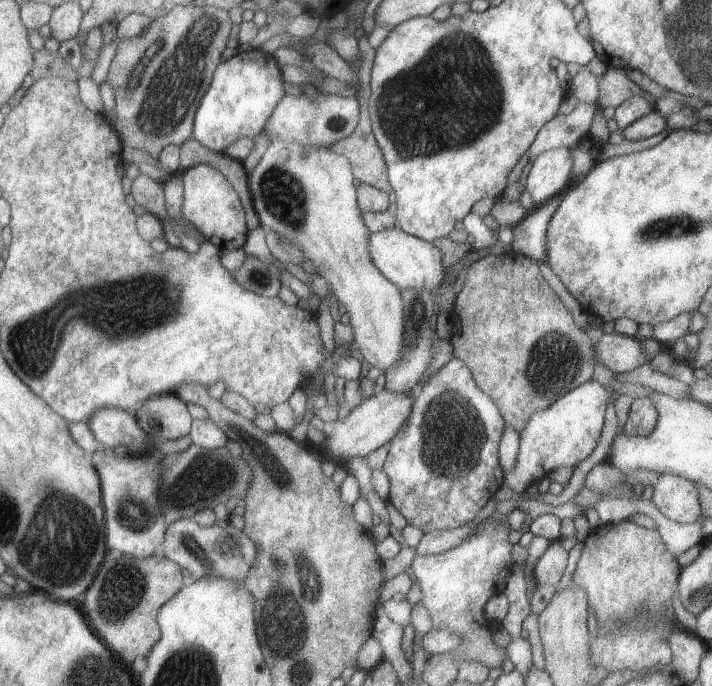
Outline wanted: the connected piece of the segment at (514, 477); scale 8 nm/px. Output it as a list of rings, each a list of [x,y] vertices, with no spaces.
[[[590,380],[556,400],[546,410],[538,410],[531,416],[524,430],[519,432],[520,450],[514,468],[505,472],[506,486],[519,495],[526,494],[530,484],[538,483],[550,472],[560,470],[562,466],[578,466],[598,444],[609,393],[610,390],[598,380]]]

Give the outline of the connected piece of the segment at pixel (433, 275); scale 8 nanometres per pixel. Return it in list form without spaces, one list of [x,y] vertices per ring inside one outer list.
[[[400,226],[386,232],[373,233],[372,246],[374,262],[403,290],[432,290],[436,292],[446,280],[445,253],[432,241],[410,234]]]

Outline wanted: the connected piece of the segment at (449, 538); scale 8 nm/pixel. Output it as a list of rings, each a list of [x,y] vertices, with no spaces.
[[[478,524],[464,525],[455,529],[426,533],[422,544],[416,549],[417,554],[436,556],[446,554],[452,548],[460,546],[468,536],[478,530]]]

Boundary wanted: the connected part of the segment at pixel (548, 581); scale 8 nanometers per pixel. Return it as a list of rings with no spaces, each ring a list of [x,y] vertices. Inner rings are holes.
[[[559,540],[551,542],[548,550],[534,566],[537,585],[558,587],[558,582],[564,576],[566,564],[568,564],[568,552],[564,550],[564,546]]]

